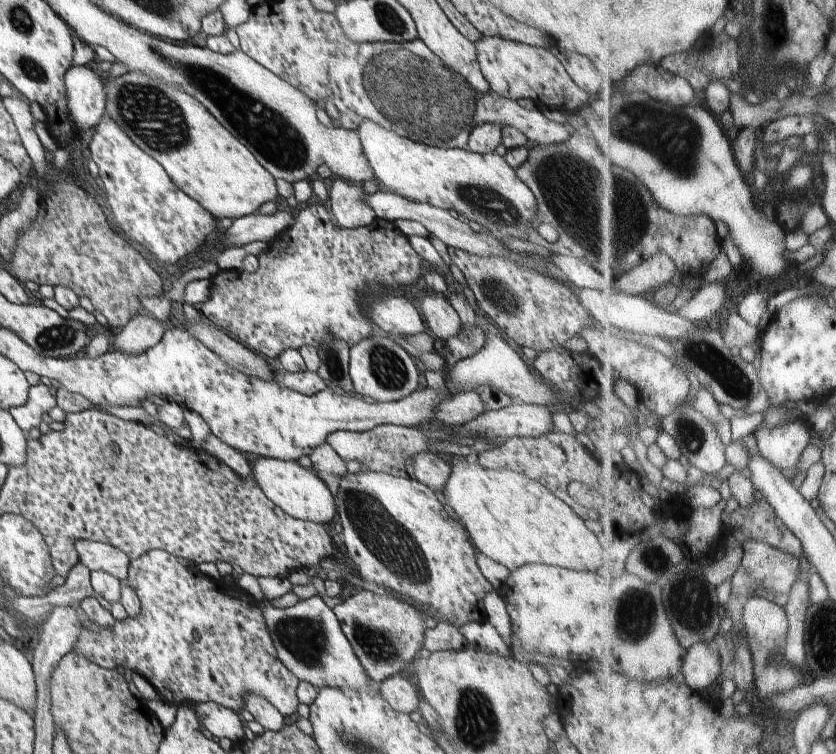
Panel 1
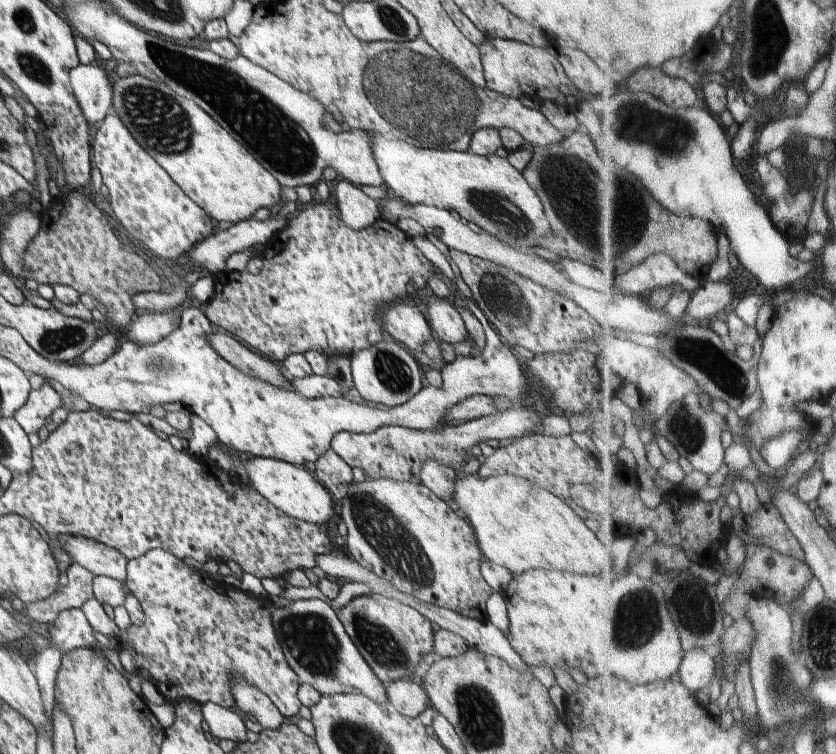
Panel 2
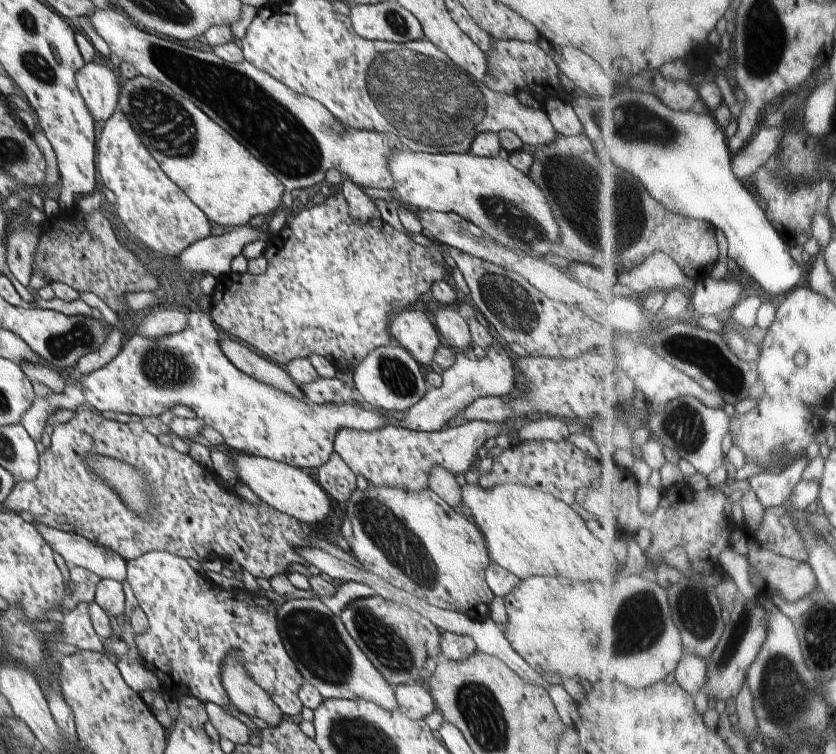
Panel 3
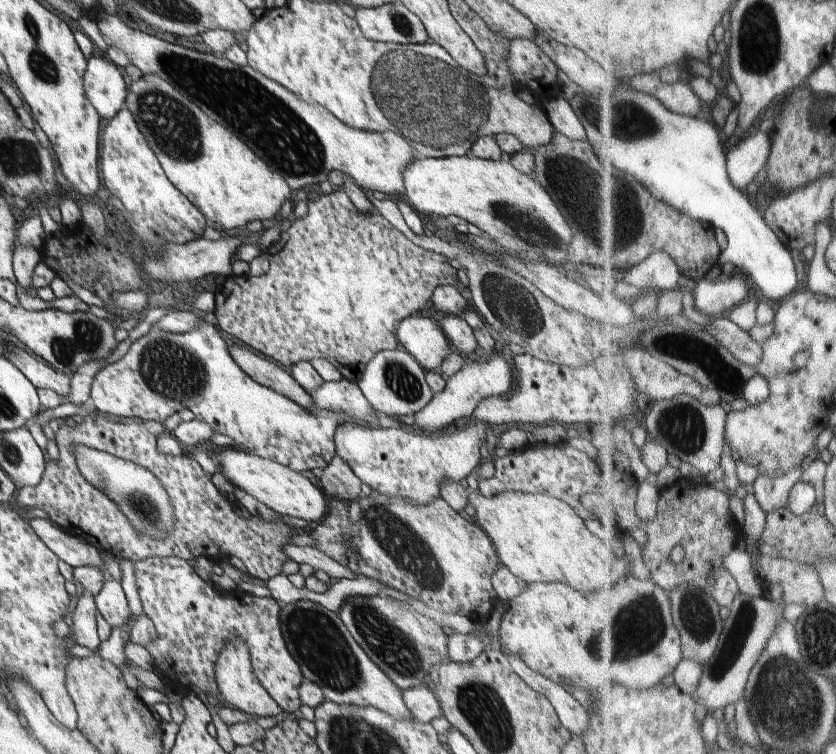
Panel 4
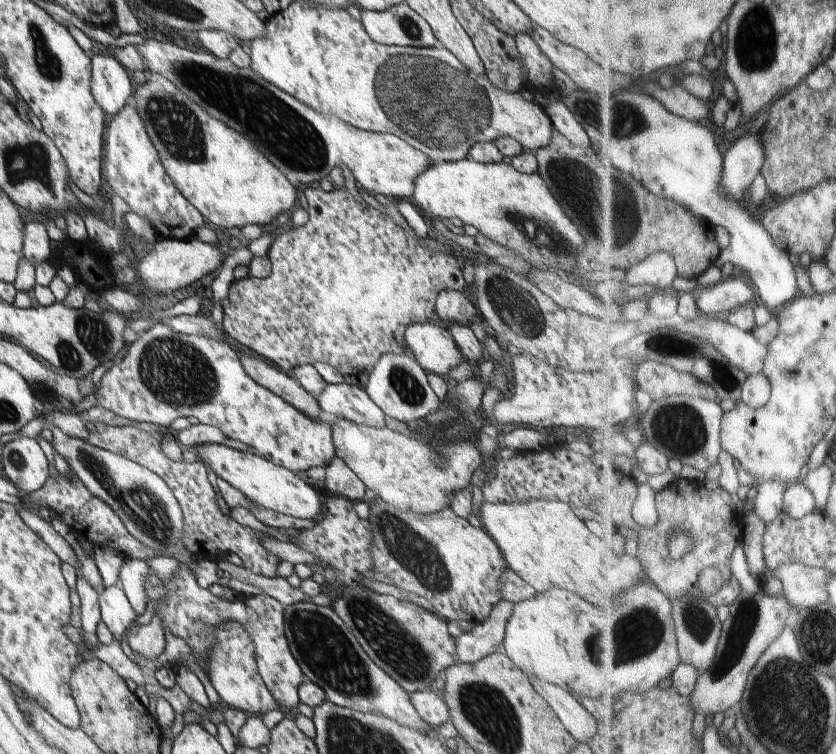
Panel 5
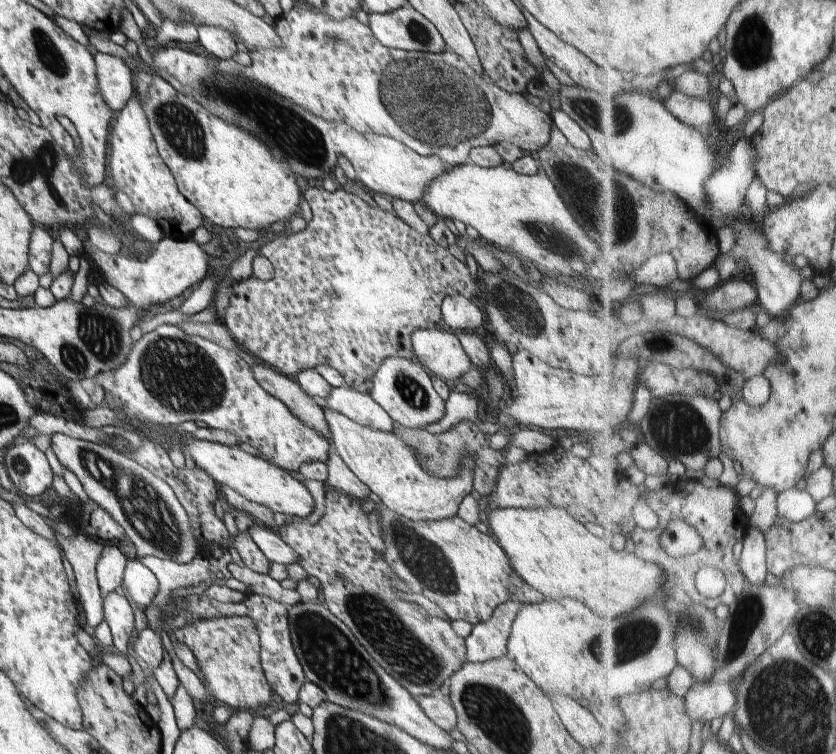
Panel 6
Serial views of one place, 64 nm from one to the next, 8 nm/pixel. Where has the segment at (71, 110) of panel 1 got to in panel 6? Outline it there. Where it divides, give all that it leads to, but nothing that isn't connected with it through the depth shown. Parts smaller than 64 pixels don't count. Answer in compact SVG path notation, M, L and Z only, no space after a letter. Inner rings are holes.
M94 52L93 58L98 90L104 98L104 104L108 104L108 108L118 114L134 94L132 76L135 69L126 65L122 58L116 58L116 55Z

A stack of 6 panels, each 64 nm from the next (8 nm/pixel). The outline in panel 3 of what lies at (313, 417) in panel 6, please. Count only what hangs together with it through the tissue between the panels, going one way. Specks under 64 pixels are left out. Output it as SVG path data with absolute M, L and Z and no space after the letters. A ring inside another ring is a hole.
M230 338L220 339L220 350L228 361L244 374L294 398L305 400L305 395L297 383L278 364L262 358L260 354L252 352L244 344Z

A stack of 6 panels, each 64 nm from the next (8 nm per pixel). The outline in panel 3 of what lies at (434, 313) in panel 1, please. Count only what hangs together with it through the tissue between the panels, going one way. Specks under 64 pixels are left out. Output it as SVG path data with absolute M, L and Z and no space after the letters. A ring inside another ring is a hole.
M440 306L435 311L433 324L442 343L446 342L456 351L462 348L466 348L467 351L471 350L473 342L468 324L455 307Z

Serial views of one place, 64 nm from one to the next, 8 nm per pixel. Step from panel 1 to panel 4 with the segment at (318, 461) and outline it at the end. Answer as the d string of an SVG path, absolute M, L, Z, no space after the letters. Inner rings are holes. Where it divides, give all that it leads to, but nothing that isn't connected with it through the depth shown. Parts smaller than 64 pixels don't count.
M335 455L320 476L324 494L344 502L354 502L362 495L362 482L345 460Z

